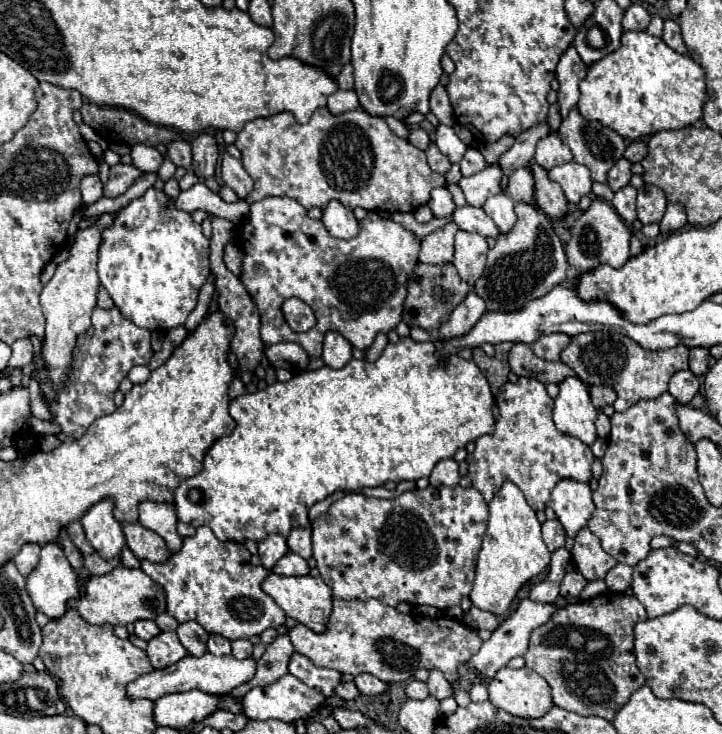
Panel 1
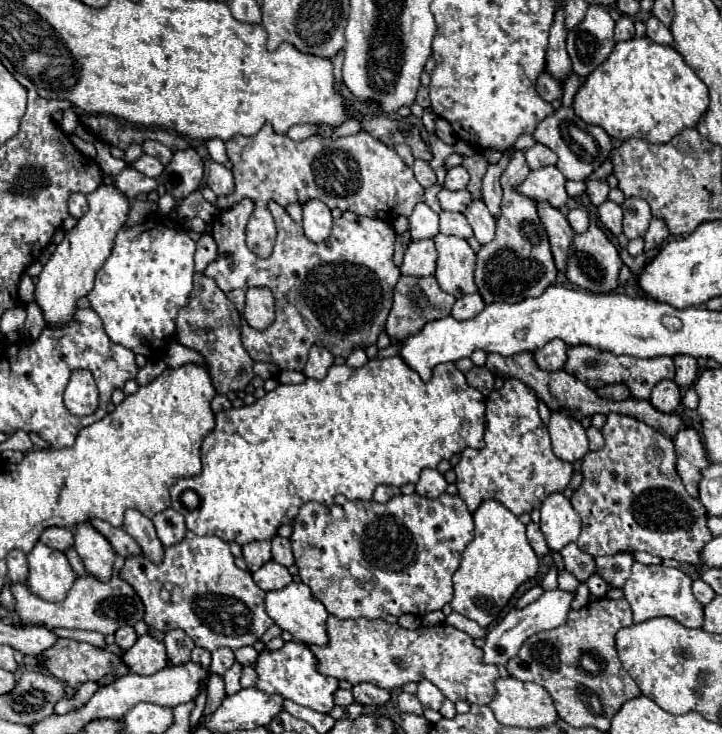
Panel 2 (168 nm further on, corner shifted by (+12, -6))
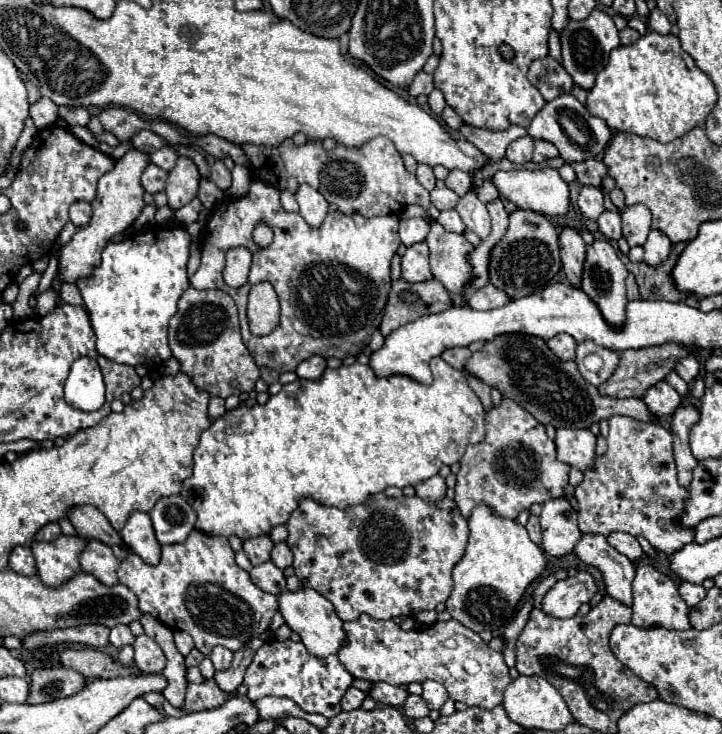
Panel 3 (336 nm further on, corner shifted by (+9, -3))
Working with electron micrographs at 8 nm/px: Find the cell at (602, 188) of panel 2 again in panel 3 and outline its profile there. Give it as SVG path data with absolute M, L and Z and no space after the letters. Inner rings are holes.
M583 187L579 193L579 209L585 217L597 219L605 207L603 207L603 193L597 187Z

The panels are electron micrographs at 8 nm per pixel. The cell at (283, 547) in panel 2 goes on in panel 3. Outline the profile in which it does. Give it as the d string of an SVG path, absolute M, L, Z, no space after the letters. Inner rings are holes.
M281 541L281 543L277 543L277 545L273 547L273 551L271 551L271 561L273 561L279 569L285 569L285 567L289 567L289 565L293 563L293 553L291 553L291 549L289 549L289 545L287 545L285 541Z

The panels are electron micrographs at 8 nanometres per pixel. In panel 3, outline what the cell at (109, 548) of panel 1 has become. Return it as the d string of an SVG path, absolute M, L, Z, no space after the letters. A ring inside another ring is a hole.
M89 539L81 553L81 569L89 575L95 575L101 583L115 585L117 583L117 567L119 559L113 555L111 547L103 541Z

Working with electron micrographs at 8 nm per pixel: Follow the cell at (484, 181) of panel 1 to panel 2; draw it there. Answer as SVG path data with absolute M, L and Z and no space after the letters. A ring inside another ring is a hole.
M442 188L438 192L438 204L442 210L450 210L450 212L464 212L466 206L472 202L472 196L468 190L448 190L448 188Z

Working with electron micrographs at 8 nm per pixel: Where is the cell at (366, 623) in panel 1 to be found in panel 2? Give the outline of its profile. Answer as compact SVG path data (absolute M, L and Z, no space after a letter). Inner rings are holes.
M330 616L328 638L330 642L326 646L310 646L318 658L318 670L326 676L348 680L350 684L370 682L386 690L400 688L406 682L430 680L448 700L464 700L478 706L490 704L496 694L494 682L500 678L498 666L484 664L482 650L476 648L474 638L450 624L406 630L386 620L340 620Z

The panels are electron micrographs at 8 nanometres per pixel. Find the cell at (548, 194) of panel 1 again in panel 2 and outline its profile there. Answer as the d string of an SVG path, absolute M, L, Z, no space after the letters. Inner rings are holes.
M540 204L538 214L540 214L542 224L548 232L556 266L558 266L560 272L564 272L566 264L568 264L568 246L572 244L574 230L570 228L568 220L556 208L552 208L550 204Z

